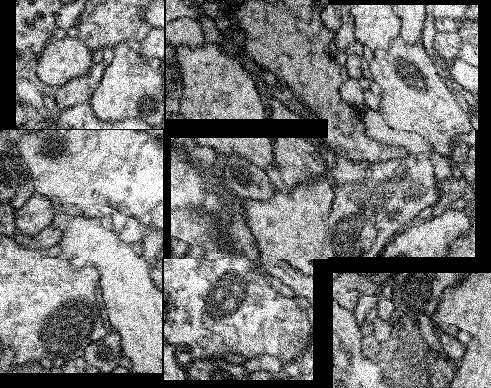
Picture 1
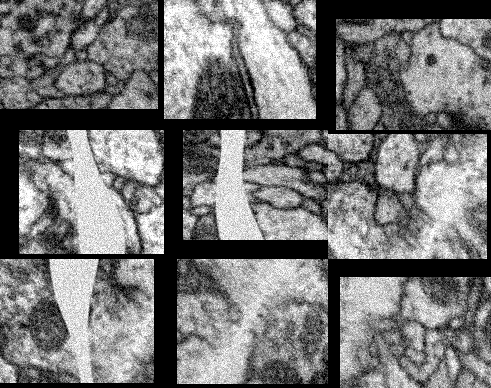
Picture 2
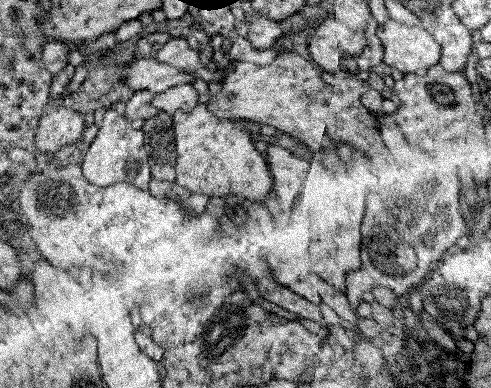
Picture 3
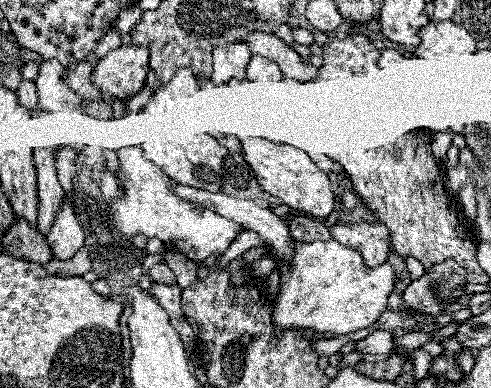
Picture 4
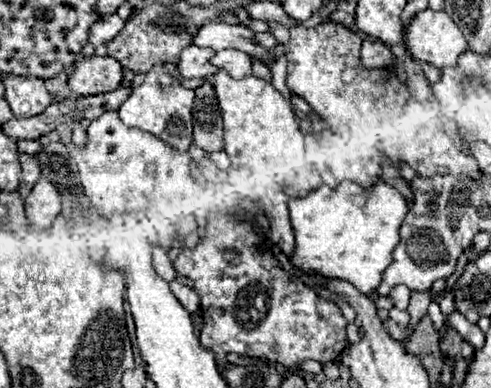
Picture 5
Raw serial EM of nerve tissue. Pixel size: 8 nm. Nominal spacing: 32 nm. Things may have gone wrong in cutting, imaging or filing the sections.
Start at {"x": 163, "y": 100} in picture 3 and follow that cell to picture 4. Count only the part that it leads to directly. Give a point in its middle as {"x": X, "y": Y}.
{"x": 262, "y": 71}

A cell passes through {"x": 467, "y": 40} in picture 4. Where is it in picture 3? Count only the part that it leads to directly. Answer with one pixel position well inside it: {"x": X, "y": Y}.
{"x": 409, "y": 49}

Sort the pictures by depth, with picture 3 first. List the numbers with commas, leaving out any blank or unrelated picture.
3, 1, 5, 2, 4

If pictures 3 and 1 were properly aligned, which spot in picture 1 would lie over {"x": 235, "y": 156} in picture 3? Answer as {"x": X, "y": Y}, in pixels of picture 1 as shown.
{"x": 240, "y": 100}

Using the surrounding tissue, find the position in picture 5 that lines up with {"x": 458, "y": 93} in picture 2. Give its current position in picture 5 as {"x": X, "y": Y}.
{"x": 142, "y": 186}

